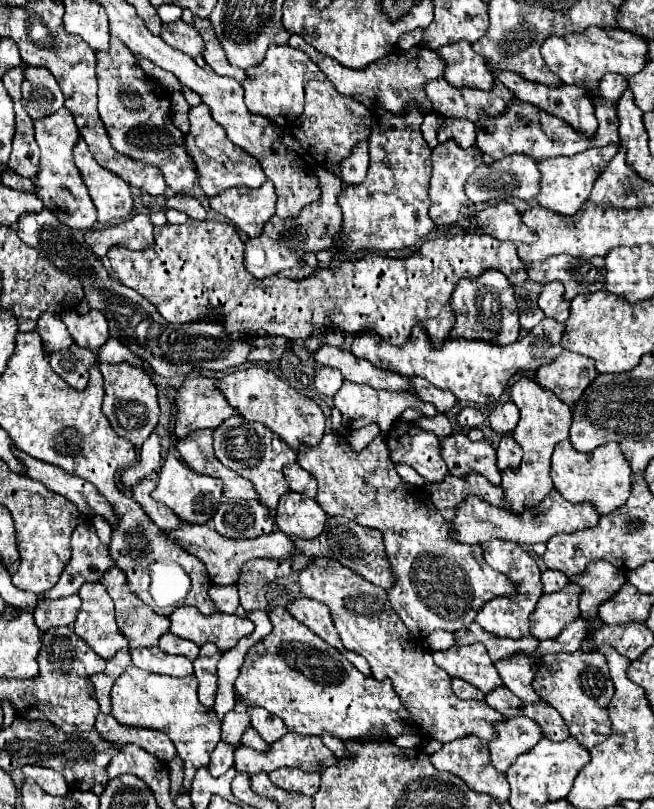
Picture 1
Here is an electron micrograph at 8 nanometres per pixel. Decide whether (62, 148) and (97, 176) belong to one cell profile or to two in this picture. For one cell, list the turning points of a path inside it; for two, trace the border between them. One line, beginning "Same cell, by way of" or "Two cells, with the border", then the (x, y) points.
Two cells, with the border (81, 138), (73, 150), (74, 161), (96, 206), (98, 225)

